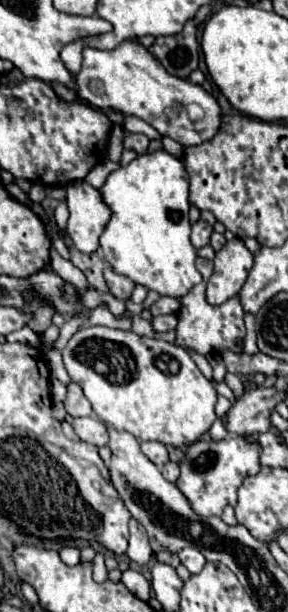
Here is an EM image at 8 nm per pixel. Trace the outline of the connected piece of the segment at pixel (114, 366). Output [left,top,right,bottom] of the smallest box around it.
[62,326,216,448]

